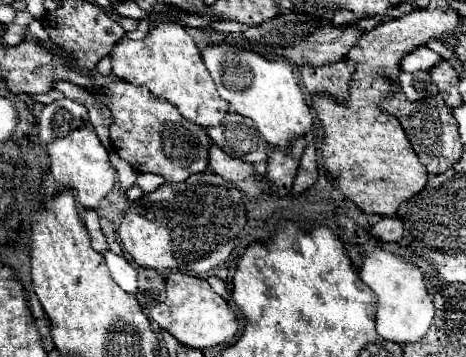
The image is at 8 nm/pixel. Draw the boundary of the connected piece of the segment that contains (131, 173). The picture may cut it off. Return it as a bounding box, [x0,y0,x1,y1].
[110,152,138,190]

